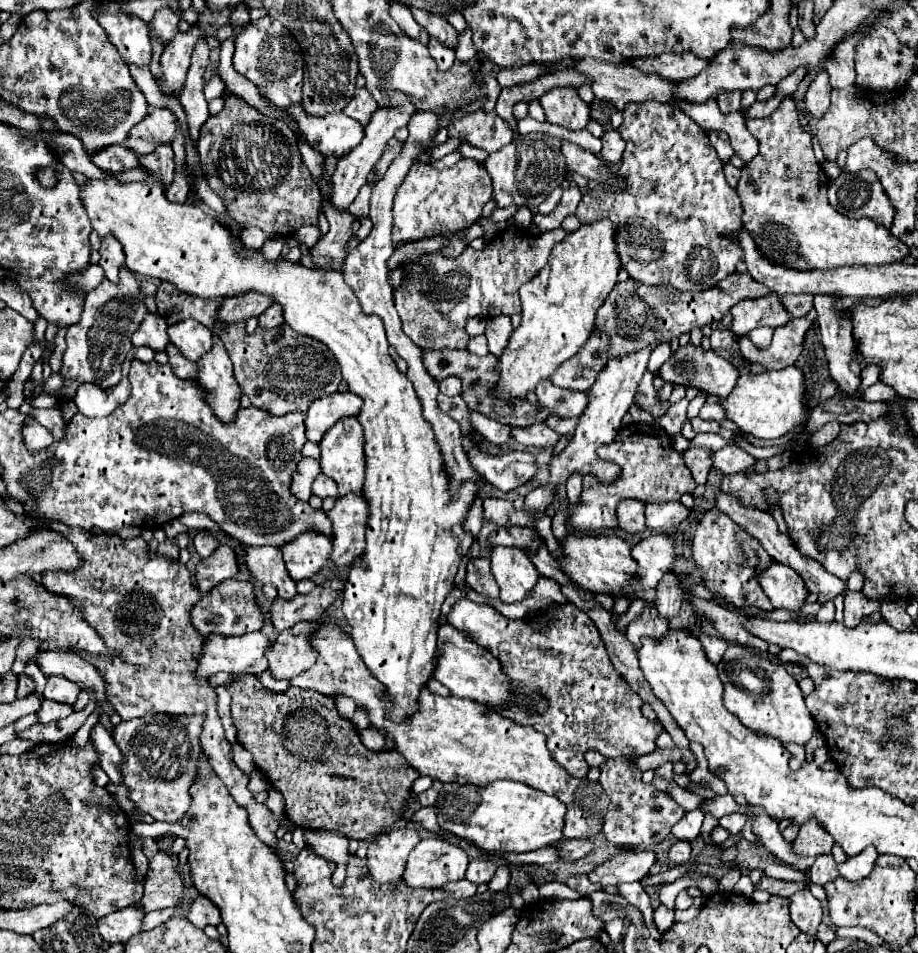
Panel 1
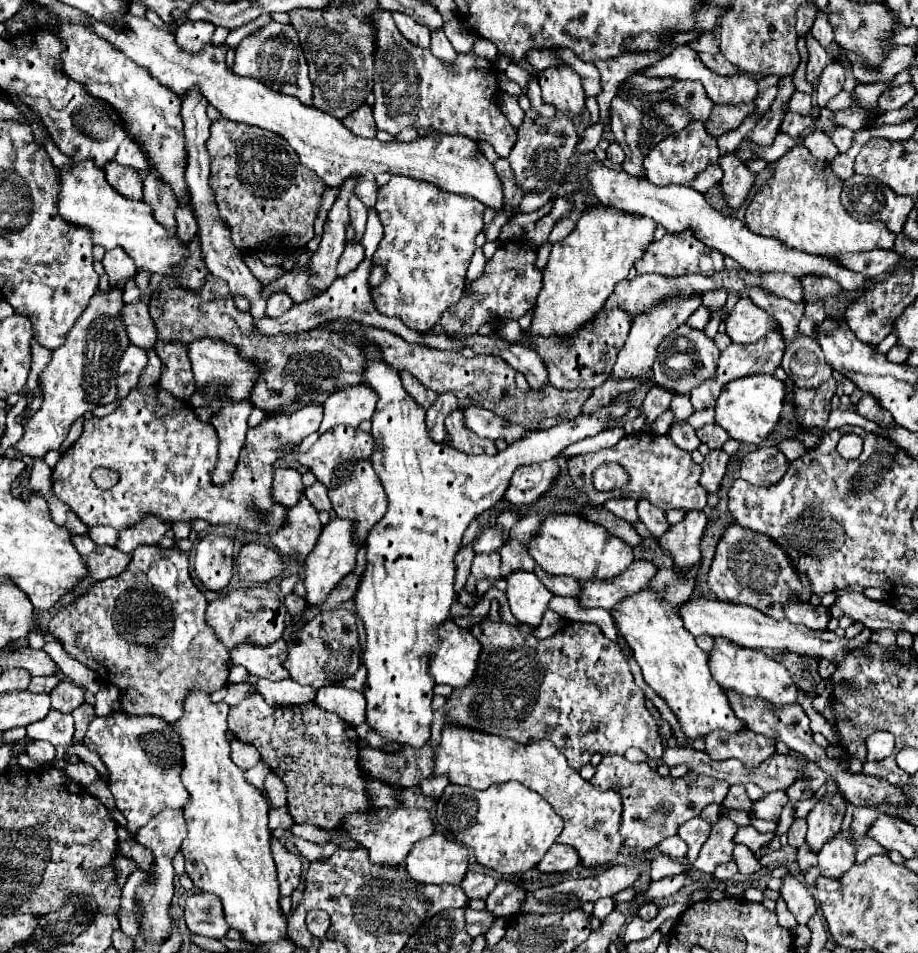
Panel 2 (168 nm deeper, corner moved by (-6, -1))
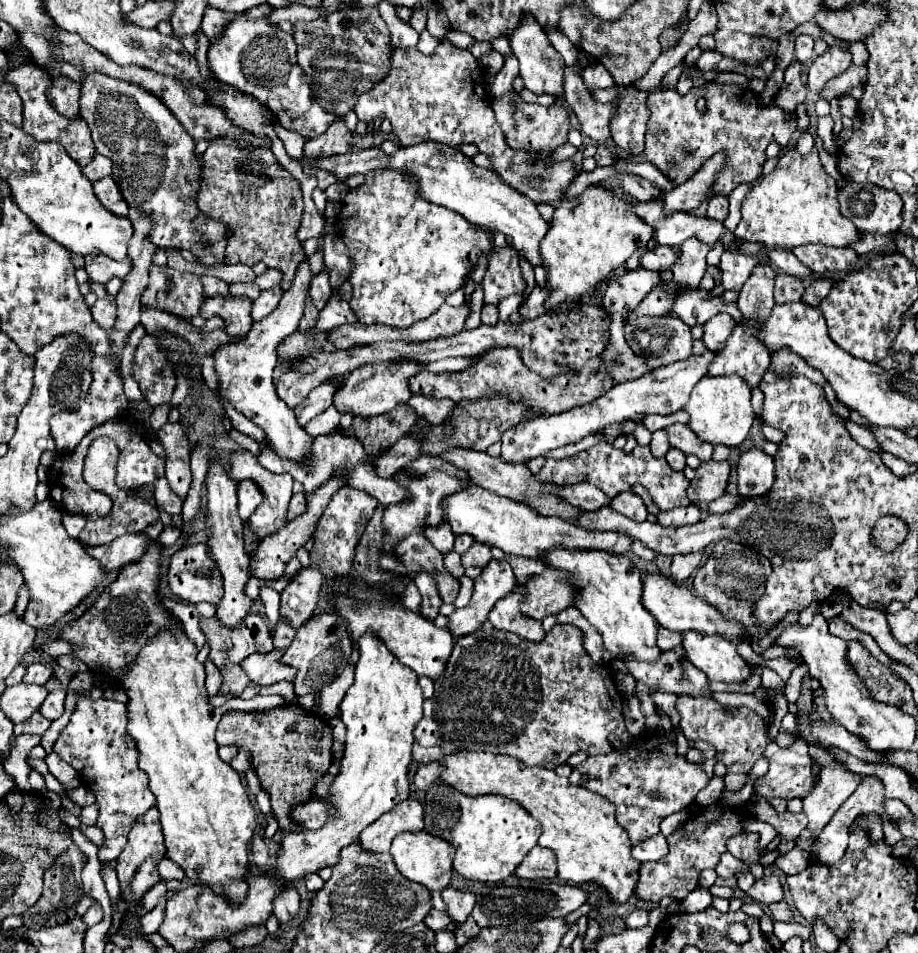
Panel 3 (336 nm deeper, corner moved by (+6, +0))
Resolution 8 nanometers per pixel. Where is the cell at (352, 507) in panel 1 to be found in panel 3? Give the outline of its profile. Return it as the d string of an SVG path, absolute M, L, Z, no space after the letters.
M313 566L301 568L299 576L287 584L287 588L281 592L281 608L279 616L287 618L293 628L299 628L305 624L317 606L317 598L321 592L323 576Z

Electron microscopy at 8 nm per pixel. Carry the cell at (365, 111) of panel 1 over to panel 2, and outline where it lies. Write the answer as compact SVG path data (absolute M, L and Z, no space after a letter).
M363 103L353 113L349 113L343 119L343 125L361 137L375 137L375 133L377 133L377 127L373 123L373 109L367 103Z

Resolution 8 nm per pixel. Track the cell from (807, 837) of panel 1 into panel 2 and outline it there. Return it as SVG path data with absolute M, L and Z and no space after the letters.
M823 795L817 805L811 809L807 817L807 839L805 843L811 847L813 853L821 851L821 847L839 833L841 821L845 815L847 801L841 795Z

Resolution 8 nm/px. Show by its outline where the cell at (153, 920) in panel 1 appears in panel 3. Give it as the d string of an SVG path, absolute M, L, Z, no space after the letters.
M93 900L91 908L85 912L83 920L85 920L87 924L97 924L97 922L101 922L101 918L103 918L103 910L101 910L101 904L99 904L97 900Z

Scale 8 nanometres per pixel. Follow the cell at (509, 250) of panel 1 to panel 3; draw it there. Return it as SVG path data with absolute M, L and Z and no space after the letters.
M513 246L495 248L483 278L485 304L499 304L511 294L523 294L525 280L519 268L519 252Z

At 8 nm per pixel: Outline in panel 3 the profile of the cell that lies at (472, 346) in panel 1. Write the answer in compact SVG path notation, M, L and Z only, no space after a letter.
M445 358L437 362L413 362L413 360L403 360L403 362L389 362L389 364L371 364L357 368L349 374L347 384L337 390L333 406L345 414L351 412L353 416L379 416L389 410L393 410L397 404L407 402L413 394L409 390L409 378L419 374L421 370L429 370L433 374L443 374L443 372L461 372L473 366L477 358Z

